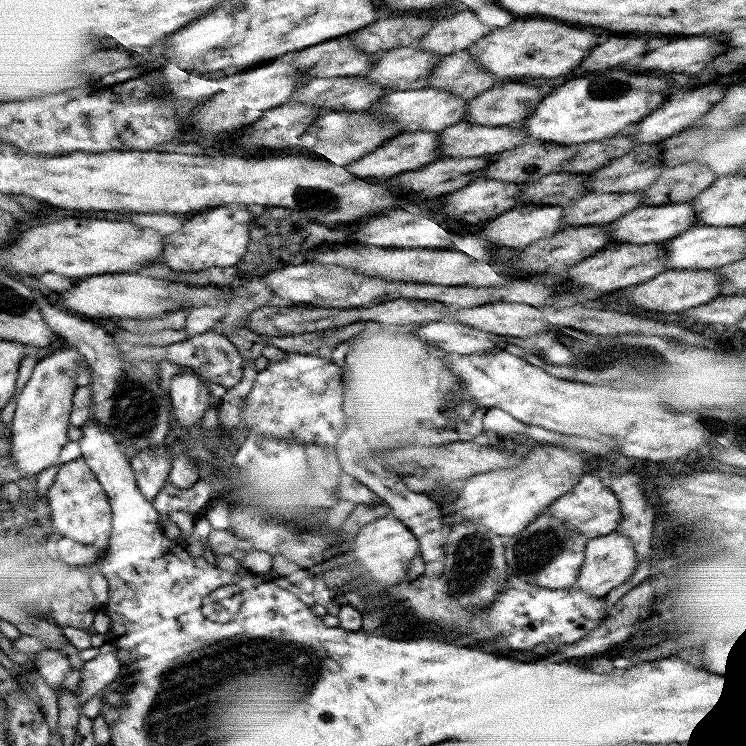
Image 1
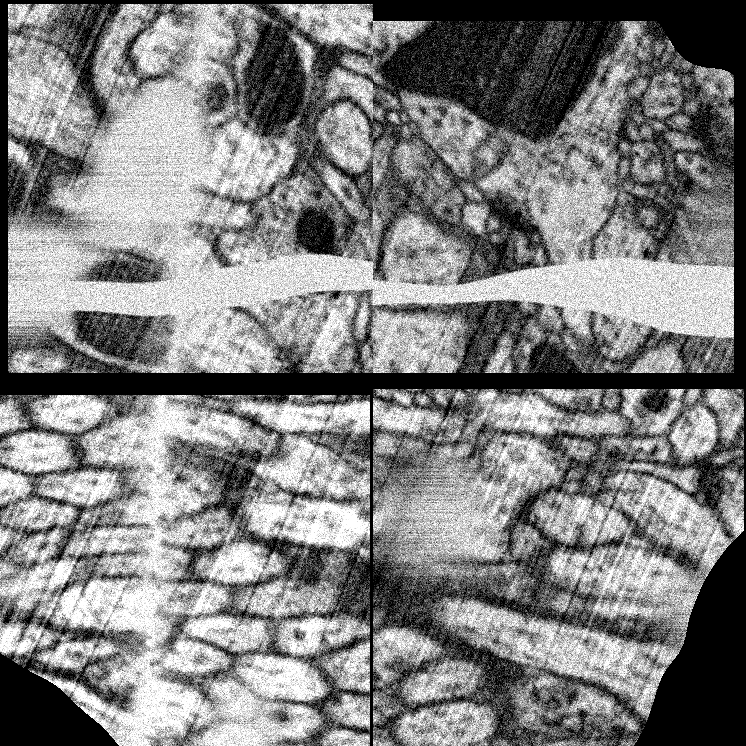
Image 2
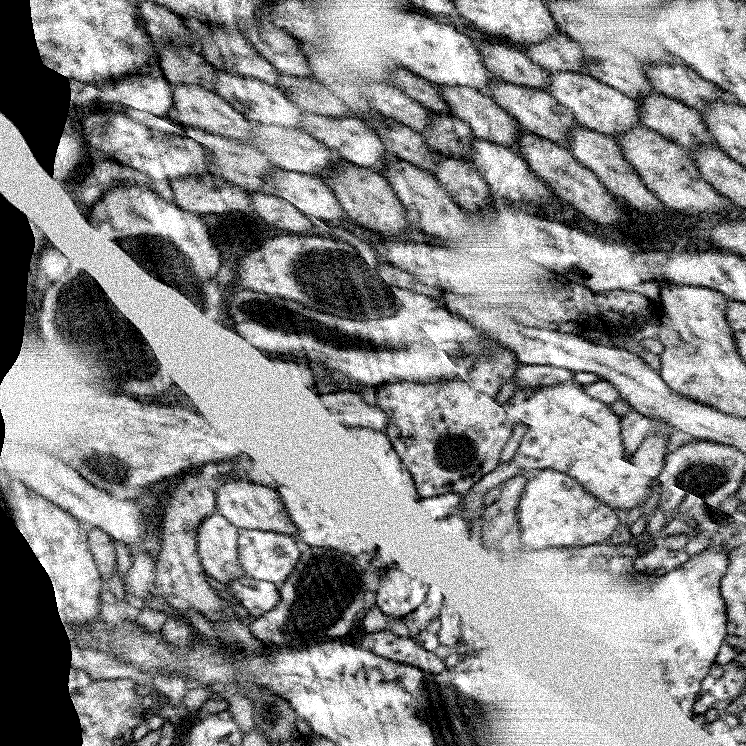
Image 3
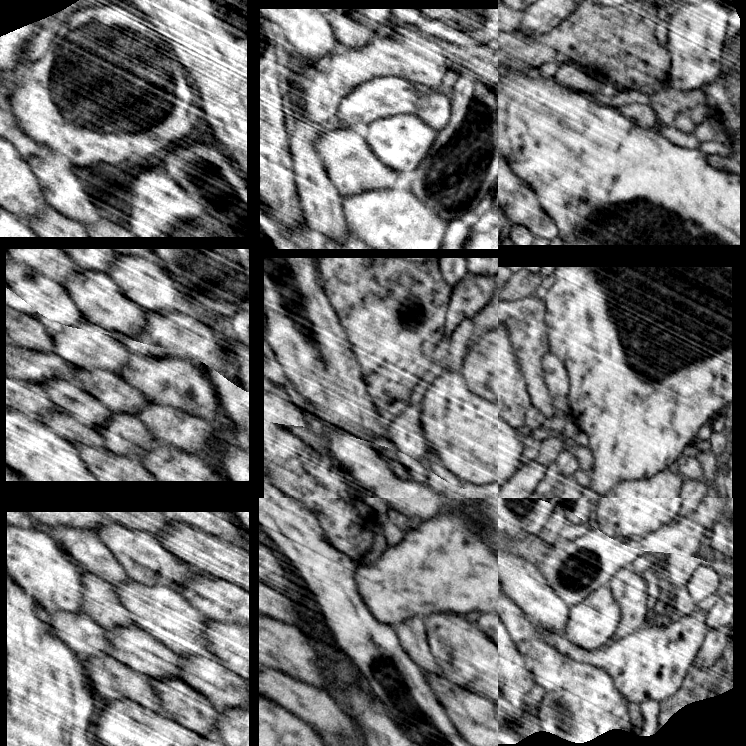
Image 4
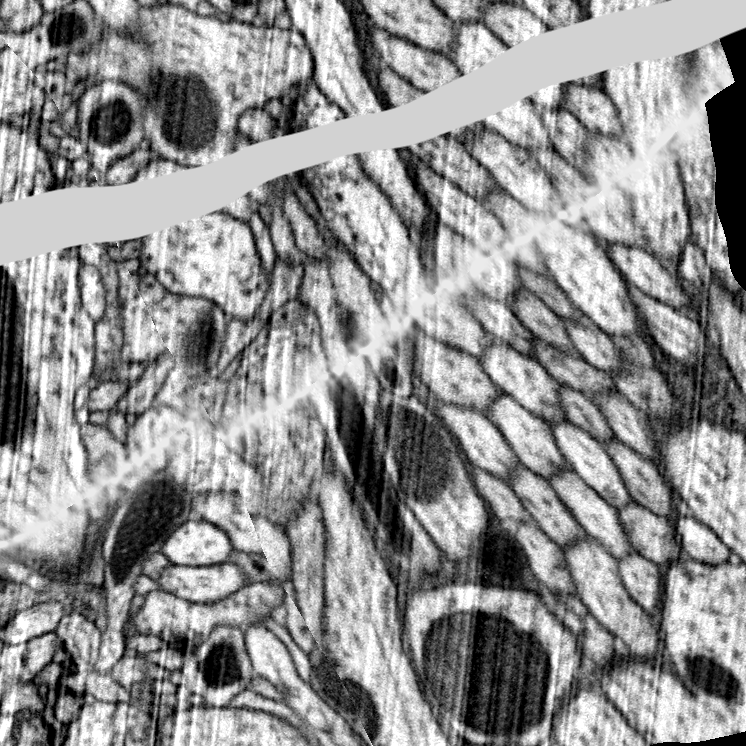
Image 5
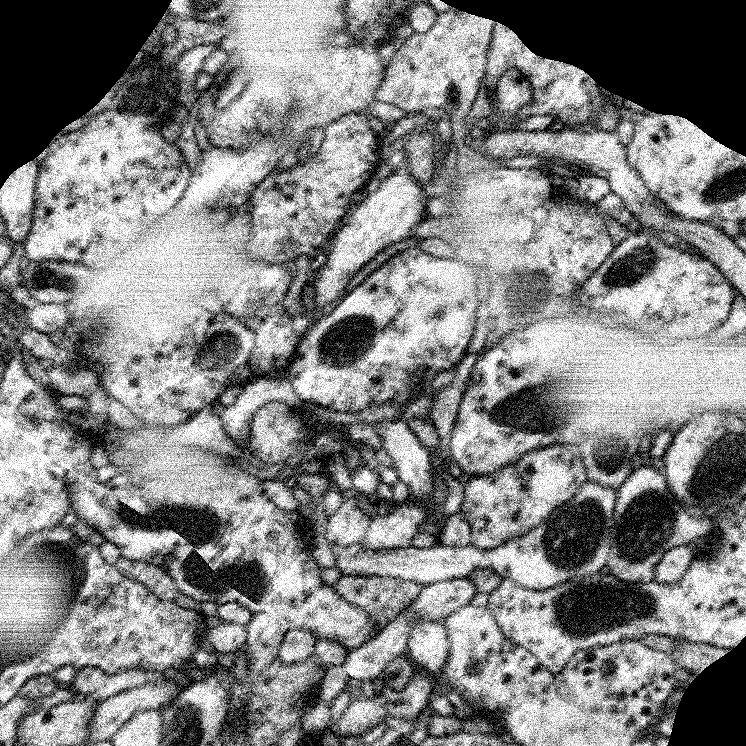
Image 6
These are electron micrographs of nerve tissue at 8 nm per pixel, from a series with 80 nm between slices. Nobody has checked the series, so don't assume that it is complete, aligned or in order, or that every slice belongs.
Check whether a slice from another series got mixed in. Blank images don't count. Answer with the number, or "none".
6

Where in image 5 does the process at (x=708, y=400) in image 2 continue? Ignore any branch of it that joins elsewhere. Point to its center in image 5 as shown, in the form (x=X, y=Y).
(x=19, y=9)

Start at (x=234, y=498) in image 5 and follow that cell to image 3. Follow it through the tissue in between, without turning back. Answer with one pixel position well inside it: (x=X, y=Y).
(x=247, y=506)

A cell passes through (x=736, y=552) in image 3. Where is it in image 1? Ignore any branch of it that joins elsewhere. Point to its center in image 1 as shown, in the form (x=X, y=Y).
(x=79, y=510)

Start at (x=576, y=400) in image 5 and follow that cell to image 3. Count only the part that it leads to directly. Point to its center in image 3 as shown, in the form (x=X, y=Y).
(x=313, y=98)

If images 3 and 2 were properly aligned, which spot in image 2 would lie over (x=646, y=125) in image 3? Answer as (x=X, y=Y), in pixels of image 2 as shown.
(x=359, y=691)

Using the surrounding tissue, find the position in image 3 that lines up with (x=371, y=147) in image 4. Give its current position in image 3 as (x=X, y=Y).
(x=260, y=534)

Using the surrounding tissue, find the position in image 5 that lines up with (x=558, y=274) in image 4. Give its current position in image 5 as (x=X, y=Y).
(x=74, y=403)

